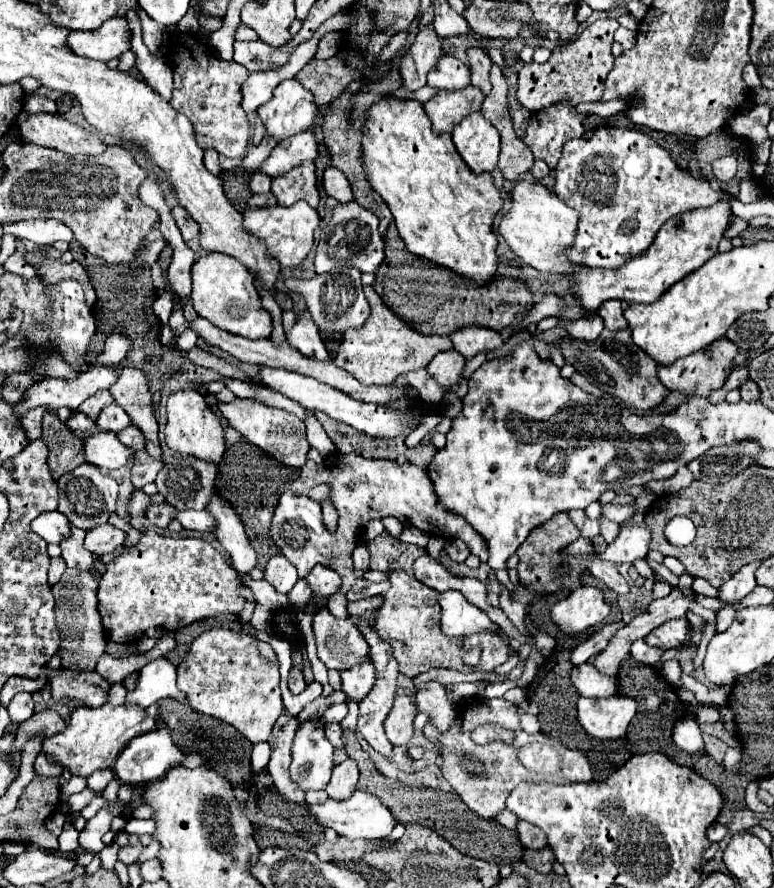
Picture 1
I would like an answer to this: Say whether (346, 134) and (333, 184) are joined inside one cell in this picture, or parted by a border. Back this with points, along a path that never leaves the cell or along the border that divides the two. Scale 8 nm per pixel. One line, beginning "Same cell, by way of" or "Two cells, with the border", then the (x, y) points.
Two cells, with the border (332, 165), (336, 167), (336, 169), (342, 171), (342, 173), (348, 178), (348, 181), (350, 182), (354, 194), (354, 200)

